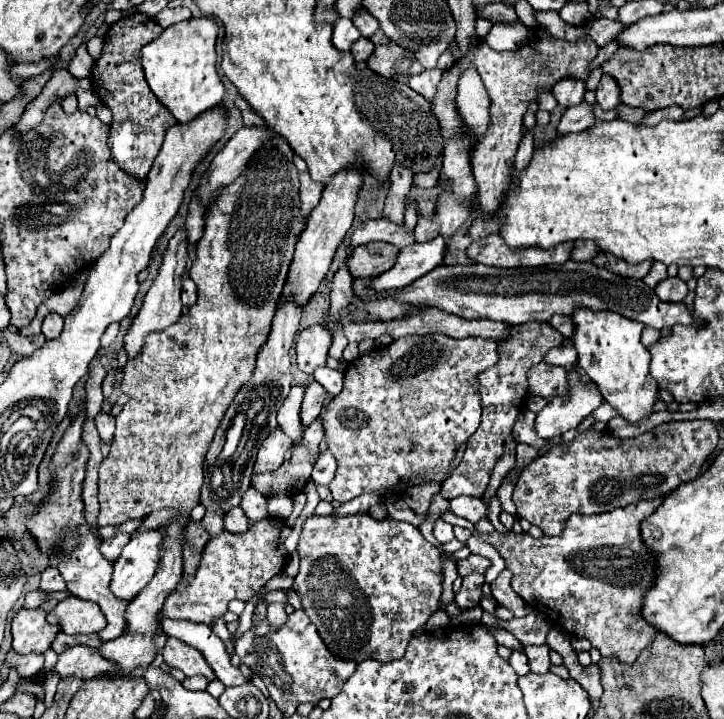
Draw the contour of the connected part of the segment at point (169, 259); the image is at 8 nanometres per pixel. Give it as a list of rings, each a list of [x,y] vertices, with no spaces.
[[[181,226],[175,232],[175,236],[169,240],[169,246],[165,250],[165,256],[163,256],[163,264],[159,268],[159,274],[157,274],[153,286],[149,288],[149,292],[145,294],[143,306],[141,306],[139,314],[135,316],[135,320],[133,320],[131,330],[125,336],[125,350],[127,350],[129,358],[139,354],[139,350],[143,346],[143,336],[147,336],[147,332],[169,328],[171,324],[175,324],[175,320],[179,320],[181,308],[183,308],[181,298],[179,298],[179,294],[181,294],[181,274],[187,268],[187,248],[189,248],[187,230],[185,230],[185,226]]]

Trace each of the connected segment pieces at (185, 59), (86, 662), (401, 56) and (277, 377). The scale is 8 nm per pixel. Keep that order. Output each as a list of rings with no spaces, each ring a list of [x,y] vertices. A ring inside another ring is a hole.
[[[189,18],[167,28],[159,38],[145,44],[141,50],[143,72],[157,100],[177,118],[187,124],[195,116],[221,104],[225,88],[217,74],[217,24],[209,18]]]
[[[73,646],[59,654],[59,660],[53,668],[53,672],[65,680],[65,678],[91,678],[93,674],[101,672],[113,672],[115,664],[99,656],[95,648],[89,646]]]
[[[389,42],[385,46],[375,46],[367,64],[381,76],[405,84],[413,74],[423,72],[423,66],[417,64],[415,54],[411,54],[407,48],[401,48],[395,42]]]
[[[291,298],[283,300],[283,304],[279,304],[279,310],[275,312],[273,330],[271,330],[265,346],[259,350],[255,376],[235,396],[233,404],[225,412],[223,424],[219,426],[215,440],[211,442],[211,448],[205,456],[205,484],[201,488],[201,504],[205,506],[207,514],[203,516],[201,526],[209,532],[209,538],[219,536],[225,530],[225,526],[223,526],[225,514],[233,506],[239,506],[243,494],[251,486],[251,474],[253,474],[253,464],[255,464],[259,444],[269,436],[269,432],[273,432],[277,428],[277,422],[275,422],[277,410],[281,408],[281,404],[287,398],[289,388],[291,388],[289,348],[293,346],[293,338],[299,330],[299,320],[301,320],[299,304]],[[231,428],[243,428],[243,432],[241,432],[241,438],[239,438],[237,446],[233,448],[233,452],[227,454],[227,458],[225,458],[223,448],[227,446],[227,434]],[[225,468],[227,468],[227,476],[223,476]],[[215,470],[217,470],[217,474],[215,474]]]

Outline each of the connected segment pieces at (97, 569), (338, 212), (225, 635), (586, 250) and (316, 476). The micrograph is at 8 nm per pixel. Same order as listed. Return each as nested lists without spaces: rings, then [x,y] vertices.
[[[83,522],[77,528],[77,536],[79,536],[79,544],[75,548],[71,548],[71,550],[61,550],[59,548],[59,552],[51,554],[49,564],[55,566],[55,568],[59,568],[61,576],[67,582],[67,590],[69,592],[73,592],[77,598],[93,600],[93,602],[97,602],[101,606],[101,612],[107,618],[107,626],[99,632],[99,638],[103,642],[107,642],[107,640],[113,640],[119,634],[123,634],[123,612],[125,612],[127,604],[119,604],[119,600],[115,600],[115,596],[111,596],[109,580],[111,580],[111,568],[113,568],[113,564],[107,562],[101,556],[101,552],[99,552],[99,546],[101,546],[99,536],[91,530],[91,526],[87,522]]]
[[[349,166],[347,170],[341,170],[331,178],[331,184],[325,186],[317,208],[307,218],[307,226],[297,240],[295,258],[293,258],[291,268],[289,268],[289,276],[287,276],[287,282],[285,282],[285,288],[283,288],[283,296],[295,296],[295,300],[301,306],[311,298],[311,294],[315,294],[317,286],[321,284],[323,276],[327,274],[327,270],[331,266],[335,250],[343,242],[345,234],[351,230],[353,216],[355,216],[355,204],[357,204],[361,186],[363,186],[363,178],[361,178],[363,172],[359,172],[359,170],[363,170],[363,168]]]
[[[223,617],[218,618],[211,626],[213,632],[221,638],[224,642],[225,648],[229,656],[231,657],[234,653],[233,641],[230,639],[230,633],[227,630],[226,624]]]
[[[575,242],[575,248],[571,252],[571,260],[575,262],[589,262],[597,256],[595,248],[591,248],[591,244],[583,244],[583,242]]]
[[[325,450],[325,452],[319,456],[317,464],[313,466],[311,478],[313,478],[315,484],[319,484],[319,486],[329,486],[329,482],[331,482],[333,476],[335,476],[335,468],[337,468],[335,458],[331,456],[329,450]]]

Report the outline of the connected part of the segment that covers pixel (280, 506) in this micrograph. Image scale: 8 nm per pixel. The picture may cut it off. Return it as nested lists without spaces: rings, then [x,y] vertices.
[[[273,496],[269,498],[269,504],[267,504],[267,510],[271,512],[271,518],[287,518],[293,510],[293,500],[289,496]]]

